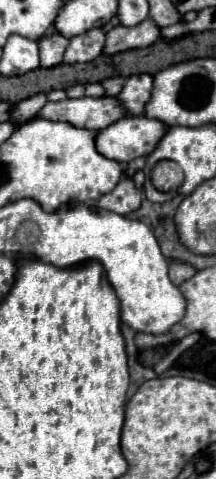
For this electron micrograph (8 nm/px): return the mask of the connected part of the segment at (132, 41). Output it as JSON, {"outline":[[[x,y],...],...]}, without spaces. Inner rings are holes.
{"outline":[[[146,18],[138,26],[126,28],[126,26],[114,26],[106,32],[106,42],[104,42],[104,54],[118,54],[124,50],[132,48],[146,48],[160,40],[158,26]]]}

